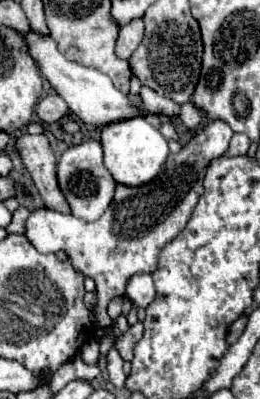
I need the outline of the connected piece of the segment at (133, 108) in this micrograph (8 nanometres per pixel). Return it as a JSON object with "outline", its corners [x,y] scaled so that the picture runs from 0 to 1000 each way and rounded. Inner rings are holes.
{"outline":[[[108,80],[100,85],[100,110],[108,125],[123,135],[123,145],[146,155],[162,185],[185,195],[192,216],[246,246],[246,256],[262,261],[262,271],[277,276],[277,286],[292,286],[323,311],[354,311],[354,316],[400,316],[400,311],[431,311],[431,306],[462,306],[485,296],[523,296],[531,286],[562,291],[569,281],[546,276],[531,261],[515,261],[485,236],[469,236],[408,185],[392,185],[385,175],[315,165],[300,155],[254,150],[223,120],[215,105],[200,100],[200,90],[146,90],[138,80]]]}

